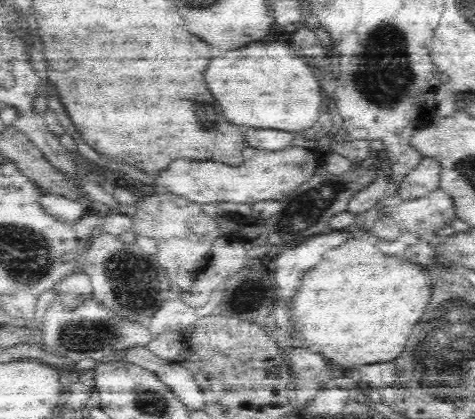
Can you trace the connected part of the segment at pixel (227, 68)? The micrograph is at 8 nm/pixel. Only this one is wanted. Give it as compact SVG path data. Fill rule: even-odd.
M254 42L236 50L226 52L220 58L212 58L210 66L206 70L206 84L214 98L220 102L222 112L226 120L238 126L250 126L250 128L272 128L292 132L300 136L300 132L307 130L320 118L322 114L322 89L321 81L314 76L315 70L294 54L286 44L282 42Z

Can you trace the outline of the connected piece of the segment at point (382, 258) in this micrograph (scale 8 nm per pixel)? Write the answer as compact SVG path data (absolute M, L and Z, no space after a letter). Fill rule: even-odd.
M354 234L342 246L328 250L328 258L306 272L302 288L291 306L293 319L302 328L303 343L318 348L325 359L343 368L396 360L408 342L406 338L410 338L410 332L420 322L433 292L432 269L396 256L386 256L376 248L376 242L362 241L358 236Z

